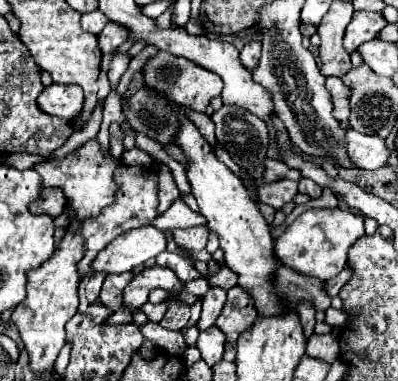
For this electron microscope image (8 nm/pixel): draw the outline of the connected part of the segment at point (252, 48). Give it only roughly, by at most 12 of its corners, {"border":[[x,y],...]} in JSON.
{"border":[[259,41],[245,43],[241,63],[255,69],[259,63]]}

